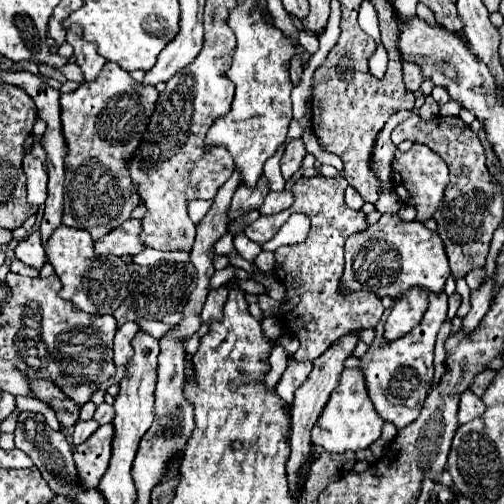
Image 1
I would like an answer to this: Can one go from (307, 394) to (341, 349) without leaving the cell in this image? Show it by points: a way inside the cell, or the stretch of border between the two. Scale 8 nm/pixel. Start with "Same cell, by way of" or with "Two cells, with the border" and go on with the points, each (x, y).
Same cell, by way of (326, 373)

